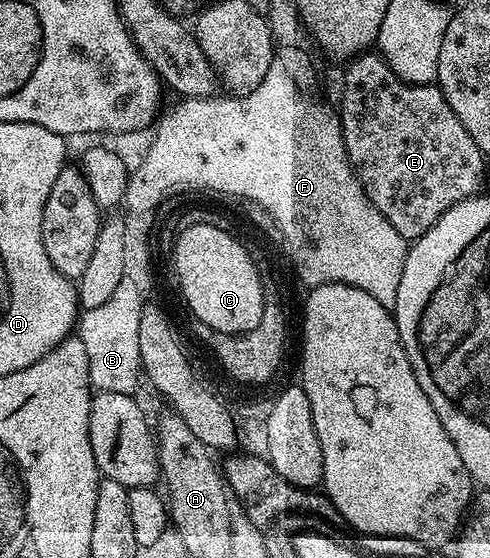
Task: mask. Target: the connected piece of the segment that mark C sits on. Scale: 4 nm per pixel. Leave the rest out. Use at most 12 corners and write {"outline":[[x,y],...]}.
{"outline":[[230,230],[175,239],[192,316],[217,334],[257,328],[261,276]]}

